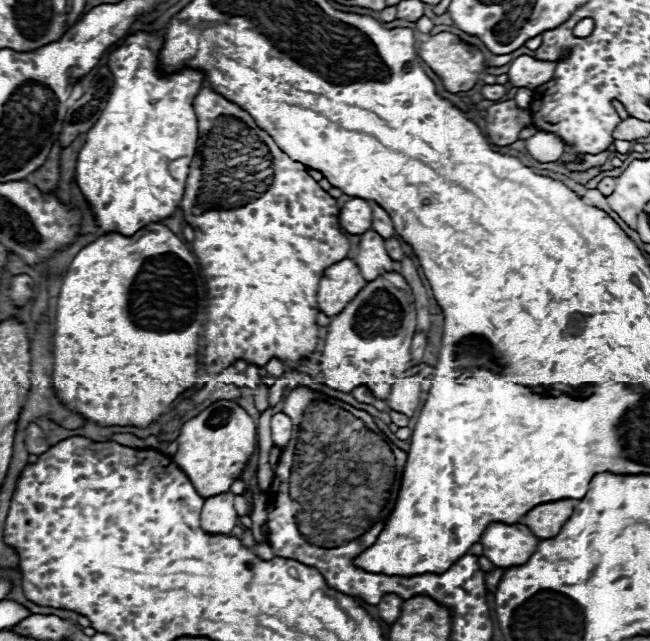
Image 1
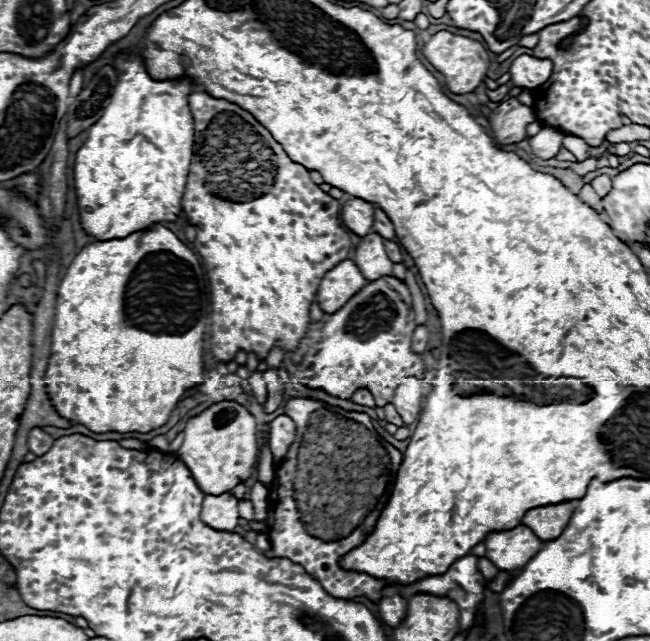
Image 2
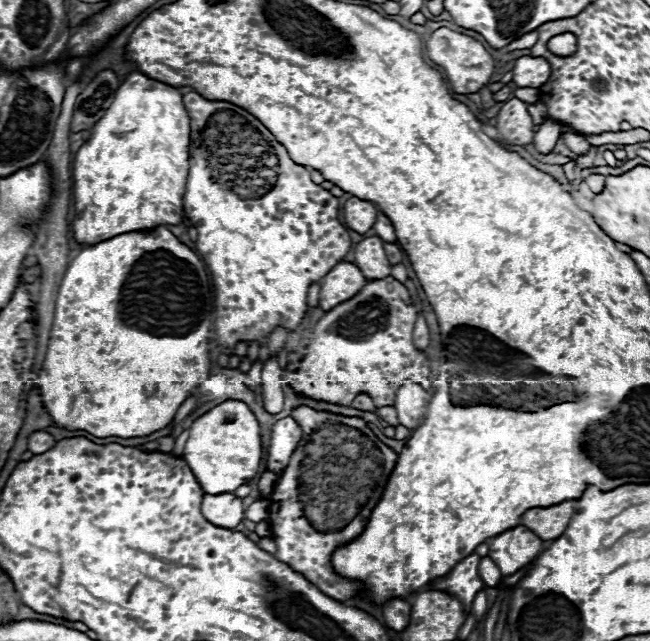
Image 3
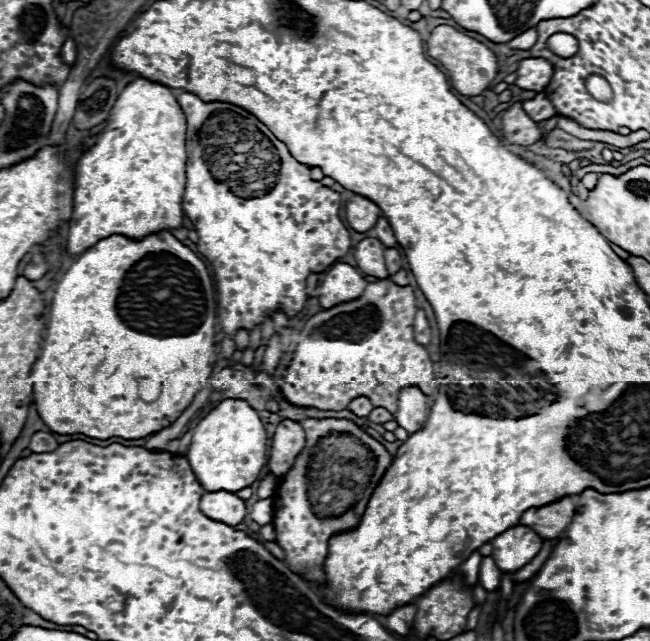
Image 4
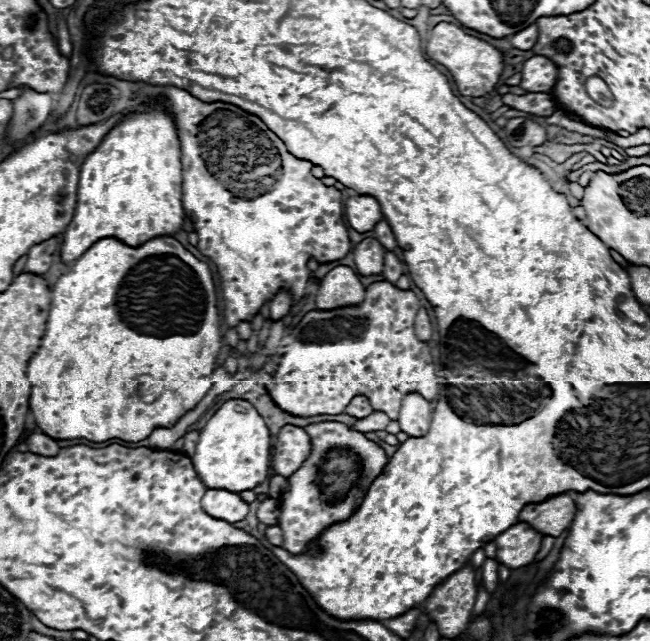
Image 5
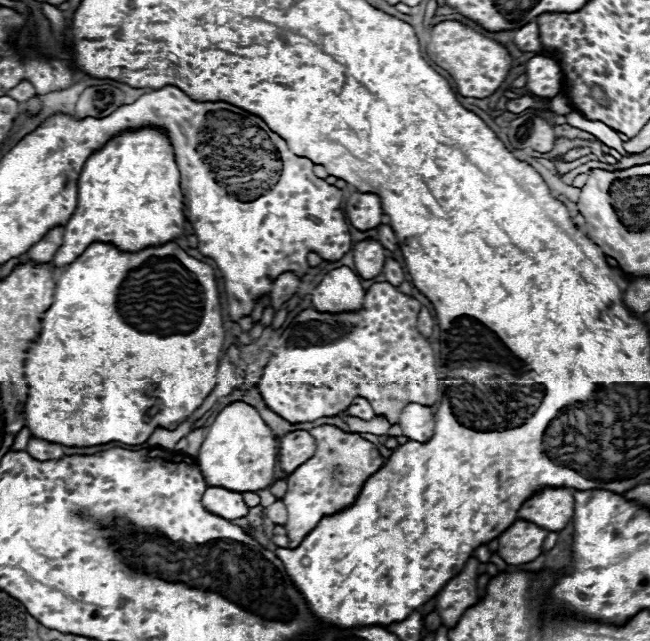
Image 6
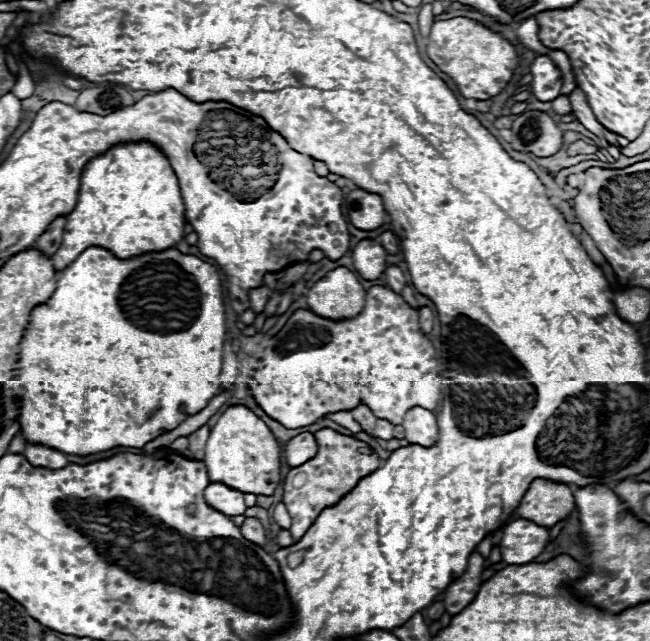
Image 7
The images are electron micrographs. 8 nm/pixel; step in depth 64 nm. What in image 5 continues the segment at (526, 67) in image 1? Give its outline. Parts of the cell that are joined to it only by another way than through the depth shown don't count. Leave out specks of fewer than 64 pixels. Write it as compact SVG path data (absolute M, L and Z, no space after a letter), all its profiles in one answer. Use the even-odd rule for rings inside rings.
M534 56L522 66L522 82L520 88L526 92L550 92L556 82L556 66L552 60L544 56Z

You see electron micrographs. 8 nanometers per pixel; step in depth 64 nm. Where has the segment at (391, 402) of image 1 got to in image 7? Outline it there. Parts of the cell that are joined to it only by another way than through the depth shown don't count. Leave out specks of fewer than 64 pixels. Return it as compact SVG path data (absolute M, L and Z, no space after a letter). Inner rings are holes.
M410 408L404 420L404 436L410 444L432 446L438 440L438 422L436 416L426 408Z

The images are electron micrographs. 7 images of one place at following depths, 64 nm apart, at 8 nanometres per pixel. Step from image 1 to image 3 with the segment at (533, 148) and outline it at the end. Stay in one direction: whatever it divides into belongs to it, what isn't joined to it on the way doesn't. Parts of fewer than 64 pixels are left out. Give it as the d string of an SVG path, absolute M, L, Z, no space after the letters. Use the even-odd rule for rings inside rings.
M546 120L546 122L540 124L540 130L534 134L532 144L534 144L534 148L536 148L540 154L550 154L550 152L554 150L554 146L556 146L560 134L562 134L560 124L556 124L556 122L552 122L552 120Z

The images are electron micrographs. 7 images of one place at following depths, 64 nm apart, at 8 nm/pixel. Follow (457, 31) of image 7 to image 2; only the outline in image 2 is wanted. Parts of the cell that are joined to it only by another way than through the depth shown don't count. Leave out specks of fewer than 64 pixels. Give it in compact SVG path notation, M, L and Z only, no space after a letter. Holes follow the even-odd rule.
M446 30L434 34L422 46L422 54L444 76L448 90L454 92L454 94L466 94L466 92L472 92L474 88L478 88L486 78L486 70L488 70L488 64L490 64L488 54L486 54L486 50L480 42L452 34L452 32L446 32Z

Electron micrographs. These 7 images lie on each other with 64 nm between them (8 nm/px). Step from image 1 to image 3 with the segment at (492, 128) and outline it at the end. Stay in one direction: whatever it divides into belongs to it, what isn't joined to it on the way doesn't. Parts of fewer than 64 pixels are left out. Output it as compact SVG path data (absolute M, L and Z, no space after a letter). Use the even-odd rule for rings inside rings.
M518 98L506 100L496 116L496 128L508 144L518 144L518 146L530 144L534 138L532 126L534 122L526 108L526 102Z

